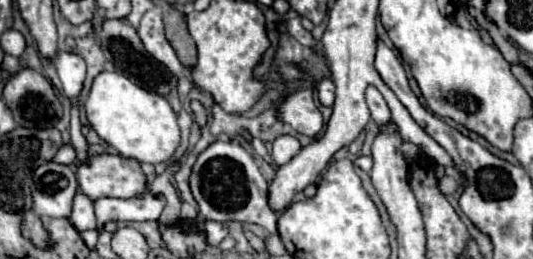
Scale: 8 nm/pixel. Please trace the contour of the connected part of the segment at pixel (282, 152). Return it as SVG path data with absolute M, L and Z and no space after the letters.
M277 136L271 146L273 146L271 154L273 154L275 164L289 162L301 150L301 144L299 144L299 140L295 136Z

